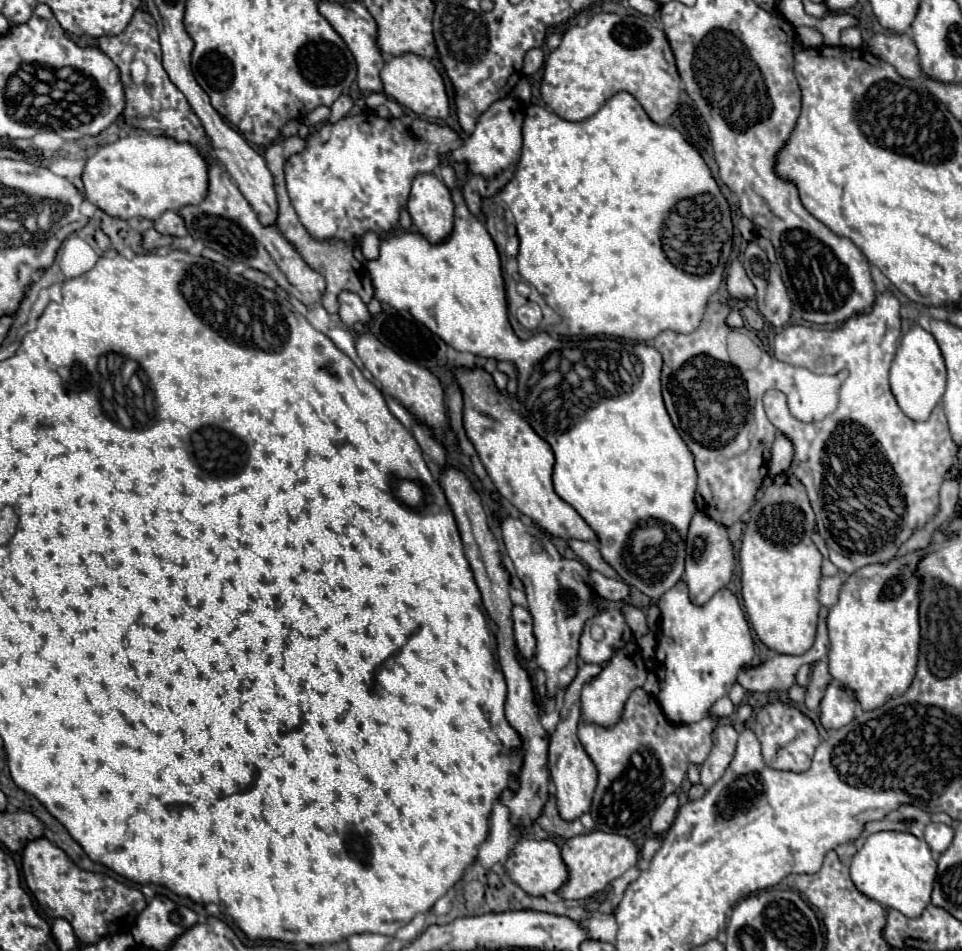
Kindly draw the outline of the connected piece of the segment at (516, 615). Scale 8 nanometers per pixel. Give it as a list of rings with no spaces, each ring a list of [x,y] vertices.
[[[514,607],[512,619],[514,619],[514,641],[518,647],[518,653],[528,661],[534,655],[534,647],[536,647],[530,613],[520,613],[520,607]]]

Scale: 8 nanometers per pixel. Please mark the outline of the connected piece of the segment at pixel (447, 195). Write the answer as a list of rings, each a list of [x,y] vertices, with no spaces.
[[[434,173],[414,179],[408,213],[416,231],[430,243],[442,243],[454,229],[452,193]]]

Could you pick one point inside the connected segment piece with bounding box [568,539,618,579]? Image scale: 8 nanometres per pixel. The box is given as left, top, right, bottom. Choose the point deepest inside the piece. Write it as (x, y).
(589, 553)

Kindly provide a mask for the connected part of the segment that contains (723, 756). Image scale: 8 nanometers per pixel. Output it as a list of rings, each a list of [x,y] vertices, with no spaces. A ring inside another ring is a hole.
[[[718,723],[712,731],[712,751],[702,765],[700,781],[688,789],[688,799],[700,799],[724,775],[738,743],[738,731],[728,723]]]

